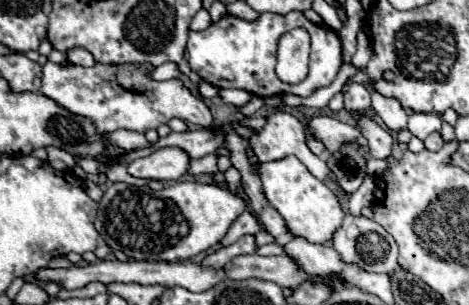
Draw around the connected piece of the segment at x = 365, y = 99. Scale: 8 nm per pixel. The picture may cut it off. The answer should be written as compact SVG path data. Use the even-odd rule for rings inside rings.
M352 83L344 94L344 108L346 110L361 110L371 106L371 96L367 89L358 83Z

